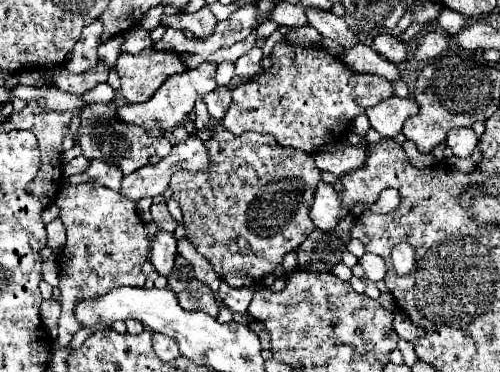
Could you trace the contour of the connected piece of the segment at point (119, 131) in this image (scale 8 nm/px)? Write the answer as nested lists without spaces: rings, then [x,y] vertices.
[[[110,101],[110,103],[92,103],[80,111],[82,129],[90,129],[90,133],[82,131],[76,137],[76,143],[82,147],[82,155],[86,159],[106,161],[108,165],[120,167],[122,173],[128,175],[128,173],[134,173],[136,169],[148,165],[150,157],[156,155],[156,147],[160,147],[160,143],[162,143],[162,157],[166,157],[170,153],[172,143],[168,141],[166,133],[162,133],[160,137],[152,137],[146,129],[140,129],[136,125],[124,125],[122,121],[116,121],[116,117],[114,117],[116,109],[120,109],[120,105],[116,101]]]

